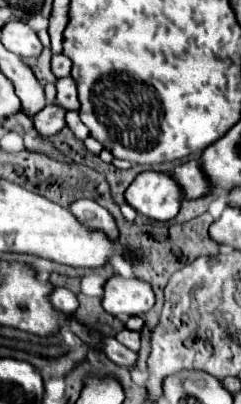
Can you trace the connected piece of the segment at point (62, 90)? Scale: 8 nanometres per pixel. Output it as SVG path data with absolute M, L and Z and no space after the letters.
M71 77L57 79L55 87L57 87L55 103L59 103L59 107L63 107L63 109L67 109L67 111L77 111L77 109L79 109L79 101L77 101L77 93L75 93L75 83L73 83L73 79L71 79Z

